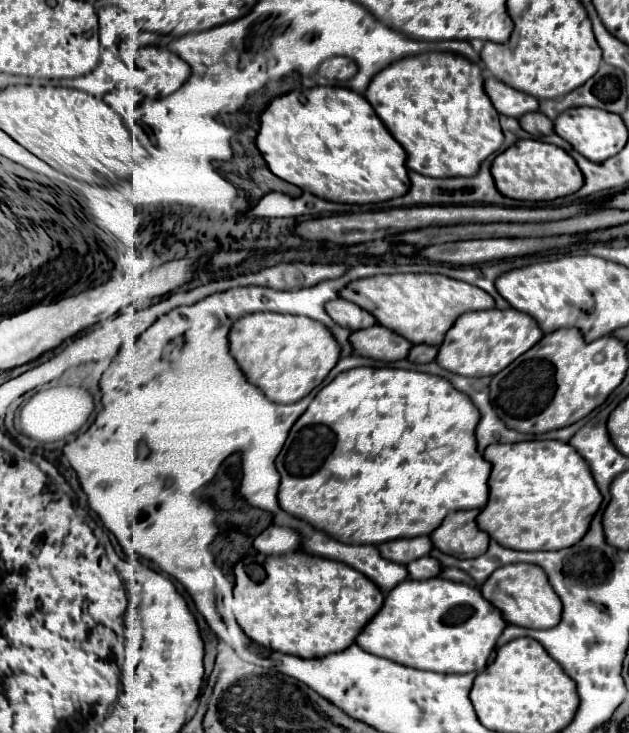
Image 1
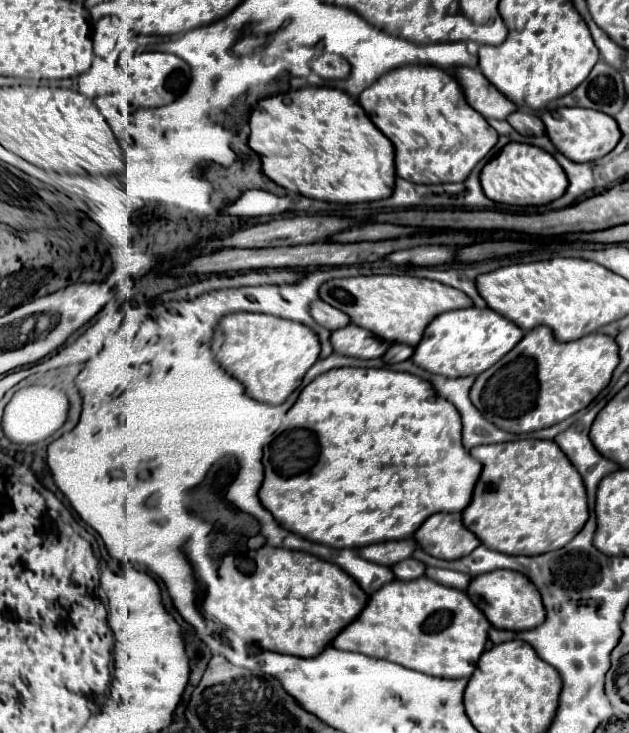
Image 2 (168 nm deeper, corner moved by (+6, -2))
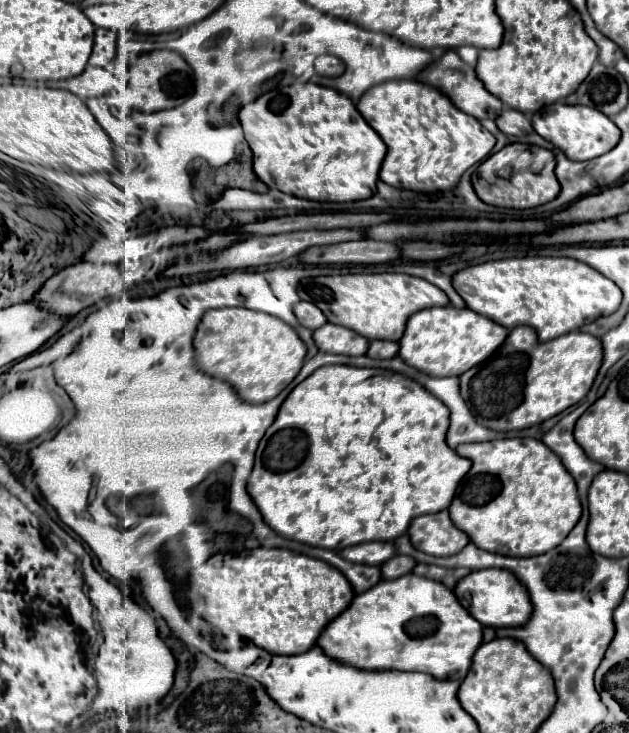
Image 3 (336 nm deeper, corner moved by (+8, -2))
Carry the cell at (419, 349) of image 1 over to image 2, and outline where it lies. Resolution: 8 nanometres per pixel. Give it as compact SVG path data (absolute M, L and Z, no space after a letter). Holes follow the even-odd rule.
M391 345L389 347L389 351L383 355L383 361L385 363L389 363L389 365L393 365L393 363L401 363L401 361L407 361L407 359L411 359L413 357L413 347L407 347L407 345Z

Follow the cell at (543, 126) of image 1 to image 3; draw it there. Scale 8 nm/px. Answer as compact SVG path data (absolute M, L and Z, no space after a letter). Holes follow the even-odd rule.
M505 107L501 115L495 119L495 123L505 135L525 135L533 131L527 115L521 111L513 111L511 107Z

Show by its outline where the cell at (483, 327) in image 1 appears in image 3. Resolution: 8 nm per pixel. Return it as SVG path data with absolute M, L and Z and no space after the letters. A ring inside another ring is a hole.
M429 307L409 315L403 337L399 339L399 357L407 365L427 375L461 375L461 371L467 371L467 367L475 367L477 363L489 359L489 355L493 355L493 351L501 347L507 333L509 331L505 327L471 309Z

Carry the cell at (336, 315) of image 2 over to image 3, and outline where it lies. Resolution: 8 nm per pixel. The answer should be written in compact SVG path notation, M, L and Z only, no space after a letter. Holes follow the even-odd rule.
M299 301L293 307L293 313L295 313L297 321L309 329L317 329L327 323L325 315L321 315L321 311L317 311L317 307L313 307L313 303L307 303L307 301Z

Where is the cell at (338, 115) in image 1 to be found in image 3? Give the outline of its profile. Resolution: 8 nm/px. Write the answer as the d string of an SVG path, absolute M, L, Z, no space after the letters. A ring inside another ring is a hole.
M295 81L289 87L269 91L239 111L247 145L253 151L253 171L269 187L309 201L361 201L375 193L379 169L385 157L385 143L357 113L353 101L335 89Z

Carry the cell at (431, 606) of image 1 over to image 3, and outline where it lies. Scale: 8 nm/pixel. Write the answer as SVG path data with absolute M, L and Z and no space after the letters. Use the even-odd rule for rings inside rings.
M409 573L395 581L381 581L377 587L355 595L351 605L345 609L345 615L339 615L325 627L317 645L327 657L365 671L421 671L435 679L461 681L471 667L473 653L481 645L481 625L469 615L469 611L465 611L465 607L461 607L461 603L457 603L453 591L443 583Z

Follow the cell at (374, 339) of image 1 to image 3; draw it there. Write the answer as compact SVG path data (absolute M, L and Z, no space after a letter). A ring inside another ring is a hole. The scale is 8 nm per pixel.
M325 323L313 331L313 341L323 353L341 353L341 355L365 355L369 339L357 335L355 331Z

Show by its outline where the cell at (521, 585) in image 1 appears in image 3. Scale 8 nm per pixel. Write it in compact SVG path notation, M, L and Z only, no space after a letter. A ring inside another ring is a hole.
M505 569L471 571L455 585L453 593L459 599L459 603L469 611L469 615L477 619L481 625L519 627L521 623L525 623L525 619L529 619L529 595L525 593L525 587L517 581L517 577L511 571Z

